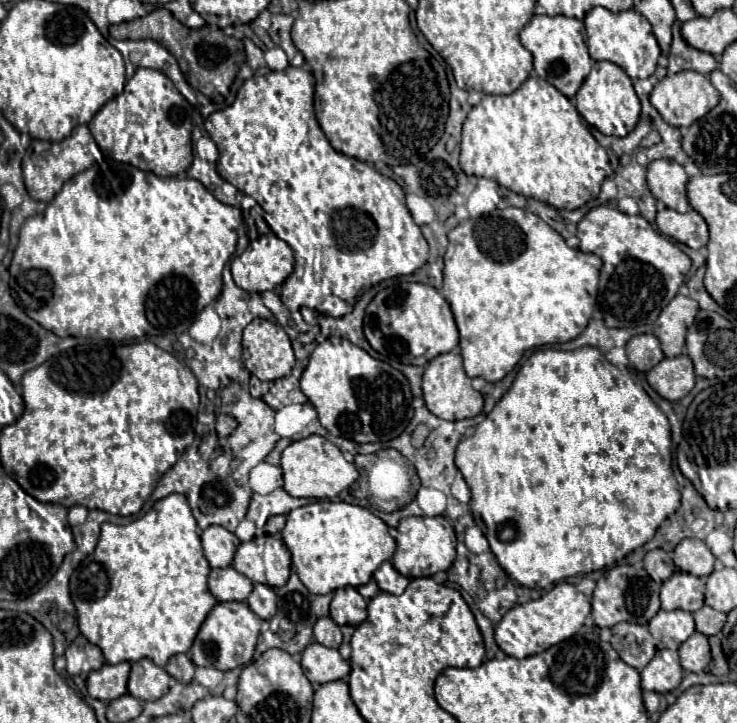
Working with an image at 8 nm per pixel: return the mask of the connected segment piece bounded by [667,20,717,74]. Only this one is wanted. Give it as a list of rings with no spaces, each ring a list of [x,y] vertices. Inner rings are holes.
[[[675,20],[673,44],[671,44],[671,52],[669,52],[667,70],[673,74],[681,72],[681,70],[695,70],[701,74],[711,74],[715,68],[717,68],[717,60],[707,52],[691,48],[681,36],[681,22]]]

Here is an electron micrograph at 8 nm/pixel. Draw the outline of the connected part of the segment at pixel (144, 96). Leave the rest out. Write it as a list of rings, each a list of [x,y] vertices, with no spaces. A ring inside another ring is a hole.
[[[139,68],[139,72],[125,84],[123,92],[109,100],[89,122],[89,130],[103,156],[157,176],[177,176],[191,166],[191,126],[191,104],[179,94],[171,80],[163,76],[163,72],[149,68]]]

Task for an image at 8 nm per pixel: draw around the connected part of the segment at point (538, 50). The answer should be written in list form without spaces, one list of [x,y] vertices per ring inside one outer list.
[[[533,16],[531,22],[521,30],[521,42],[533,54],[537,76],[553,84],[567,98],[575,98],[577,90],[581,88],[593,66],[593,60],[587,52],[583,22],[567,16]]]

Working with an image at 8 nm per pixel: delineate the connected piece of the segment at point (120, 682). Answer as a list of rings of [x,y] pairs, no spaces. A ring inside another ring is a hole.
[[[129,662],[121,664],[103,664],[99,670],[93,670],[87,678],[87,690],[91,698],[109,702],[127,694],[129,680]]]

